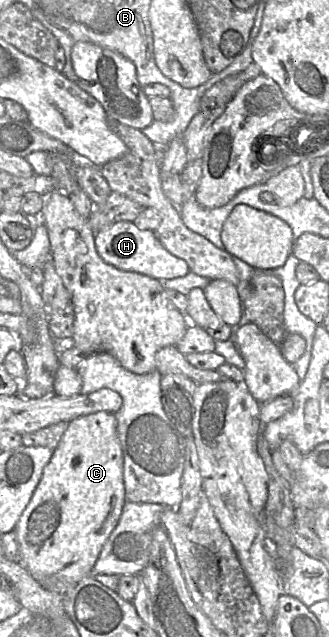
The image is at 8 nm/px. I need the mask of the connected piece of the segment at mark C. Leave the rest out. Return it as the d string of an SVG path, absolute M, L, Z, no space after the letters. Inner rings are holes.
M97 412L68 424L50 462L45 466L33 496L16 524L19 562L39 584L45 578L77 584L93 573L93 567L108 537L116 527L126 502L124 457L114 413Z

